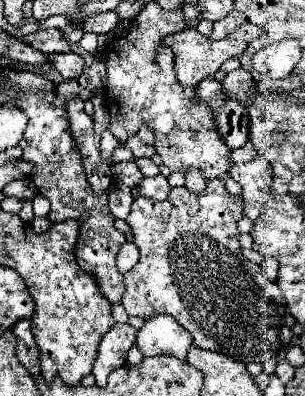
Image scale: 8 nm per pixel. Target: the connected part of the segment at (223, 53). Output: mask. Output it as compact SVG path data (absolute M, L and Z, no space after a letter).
M237 28L235 32L225 36L223 40L211 40L203 34L199 34L197 30L181 30L177 34L169 34L167 38L163 38L163 46L169 46L175 54L175 70L177 70L179 82L183 86L197 86L201 80L213 76L223 66L225 60L239 58L245 52L251 38L247 38L243 34L245 32L239 32L239 28Z

